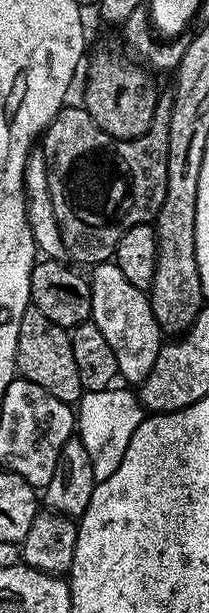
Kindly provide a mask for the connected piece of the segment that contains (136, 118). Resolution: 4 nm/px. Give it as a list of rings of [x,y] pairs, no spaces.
[[[101,52],[94,58],[89,77],[85,80],[83,107],[91,114],[95,126],[116,140],[130,140],[143,135],[151,126],[155,114],[159,88],[153,85],[149,77],[150,69],[137,64],[132,64],[117,52]]]

